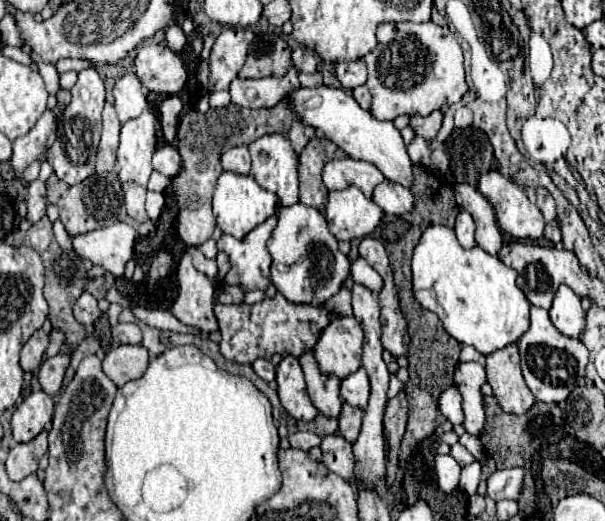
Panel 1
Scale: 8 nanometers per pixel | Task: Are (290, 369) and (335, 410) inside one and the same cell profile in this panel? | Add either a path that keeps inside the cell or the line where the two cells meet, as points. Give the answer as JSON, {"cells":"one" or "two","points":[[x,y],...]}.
{"cells":"two","points":[[299,359],[299,362],[301,363],[305,375],[306,387],[309,398],[311,399],[313,406],[319,411],[319,418]]}

